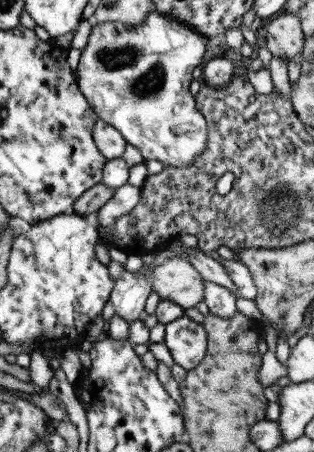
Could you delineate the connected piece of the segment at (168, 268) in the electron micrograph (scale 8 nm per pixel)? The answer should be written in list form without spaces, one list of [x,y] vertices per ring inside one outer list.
[[[169,258],[154,269],[150,284],[161,300],[168,299],[184,310],[204,300],[204,283],[200,273],[188,260]]]

